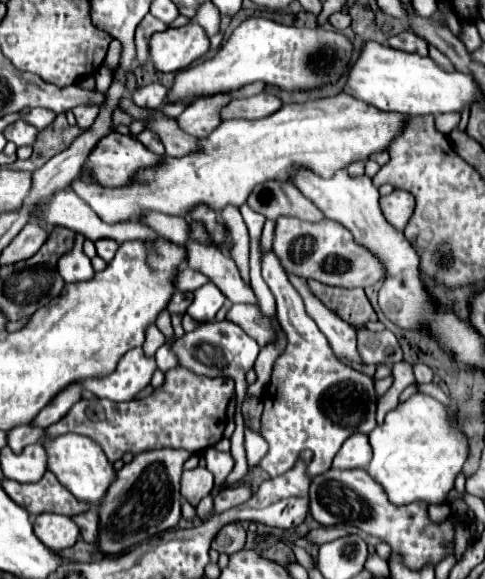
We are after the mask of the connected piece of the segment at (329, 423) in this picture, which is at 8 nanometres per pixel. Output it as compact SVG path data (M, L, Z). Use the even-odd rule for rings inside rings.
M274 252L262 254L262 278L276 298L276 314L286 332L288 346L274 362L272 380L266 388L268 400L264 400L262 436L270 444L270 452L260 462L260 468L270 476L280 476L290 470L298 454L308 448L314 452L308 474L318 476L330 470L332 458L346 438L352 434L370 434L370 430L376 428L374 380L336 358L326 336L308 316L302 298L298 298L298 292L290 286Z

